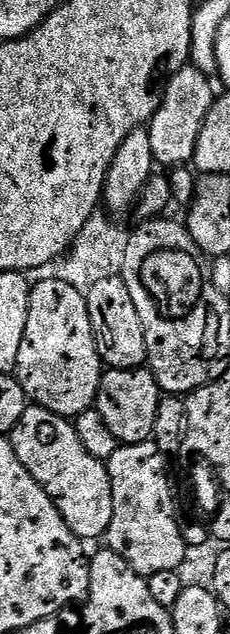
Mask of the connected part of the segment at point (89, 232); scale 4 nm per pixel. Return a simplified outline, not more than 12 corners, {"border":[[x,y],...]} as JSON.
{"border":[[94,211],[65,258],[24,271],[86,294],[121,274],[130,234]]}

